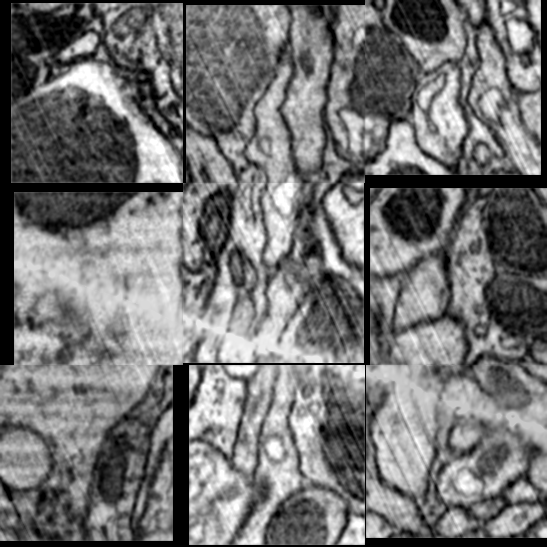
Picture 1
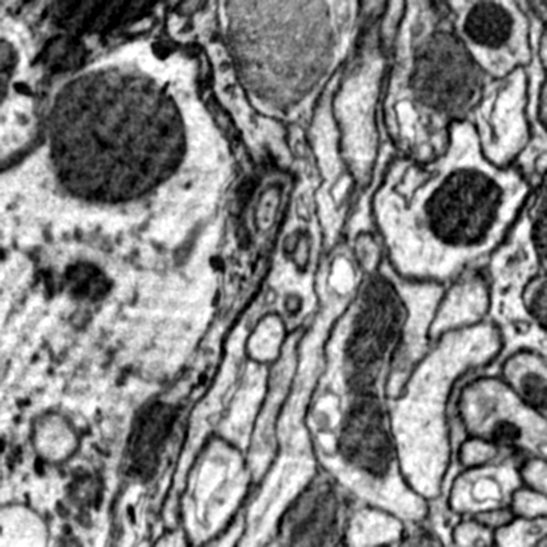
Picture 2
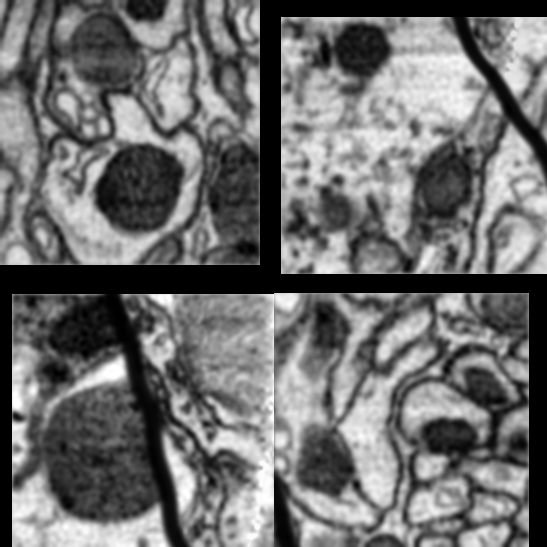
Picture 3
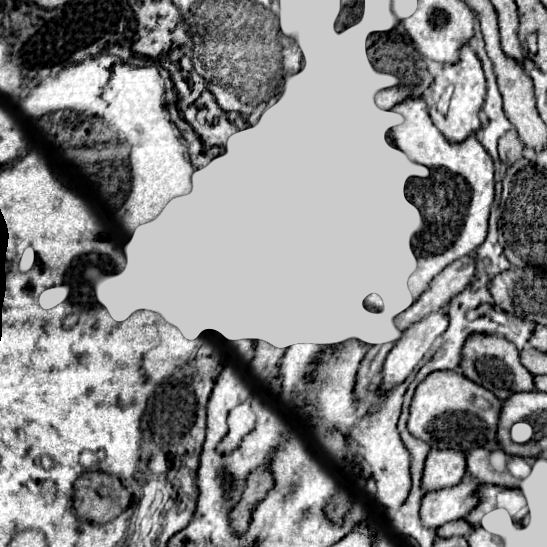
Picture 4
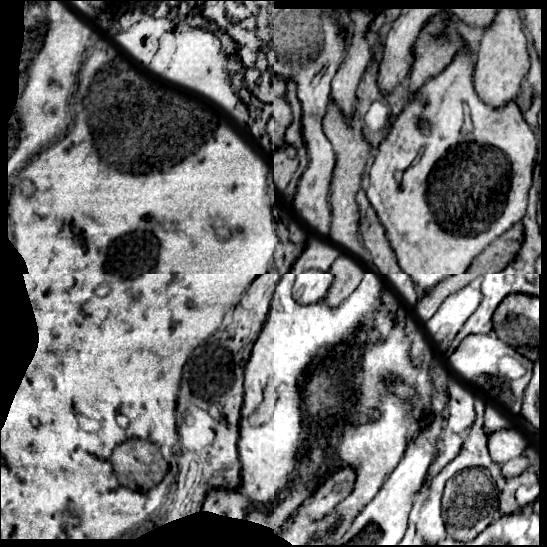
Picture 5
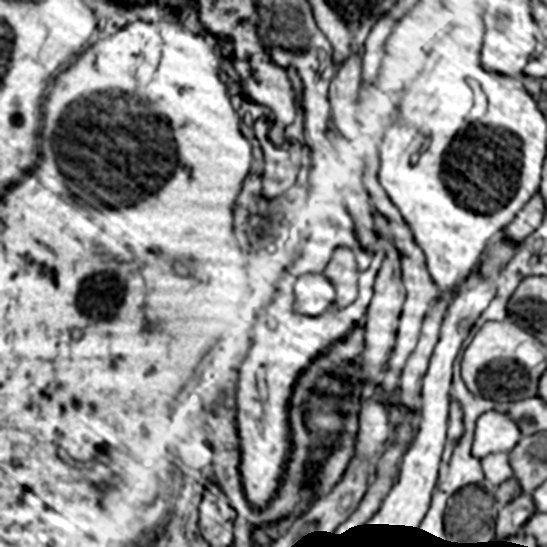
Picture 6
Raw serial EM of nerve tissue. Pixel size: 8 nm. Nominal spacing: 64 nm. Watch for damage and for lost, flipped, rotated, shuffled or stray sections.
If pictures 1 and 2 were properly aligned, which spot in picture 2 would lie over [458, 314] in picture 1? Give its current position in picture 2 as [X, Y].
[501, 313]

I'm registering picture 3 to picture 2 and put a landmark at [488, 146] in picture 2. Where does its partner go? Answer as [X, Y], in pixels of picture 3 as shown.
[158, 124]

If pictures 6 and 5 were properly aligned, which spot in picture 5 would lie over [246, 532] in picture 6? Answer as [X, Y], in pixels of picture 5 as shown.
[246, 514]

